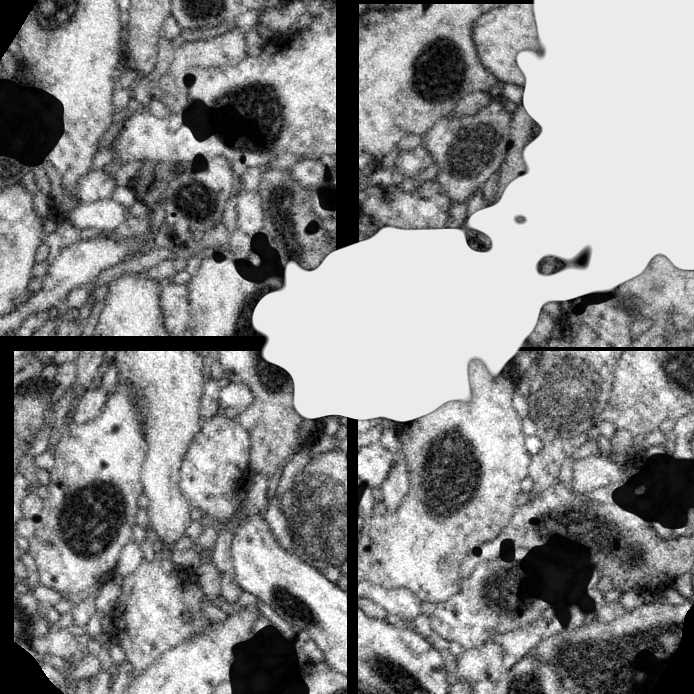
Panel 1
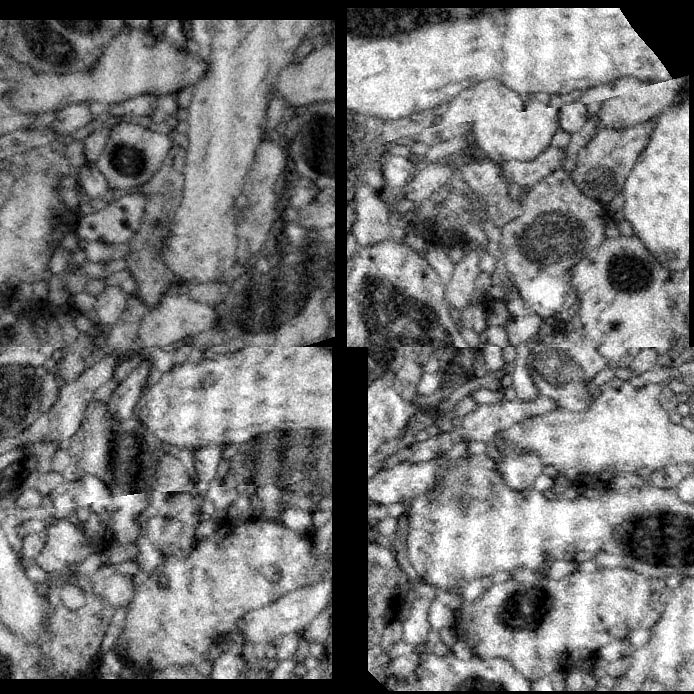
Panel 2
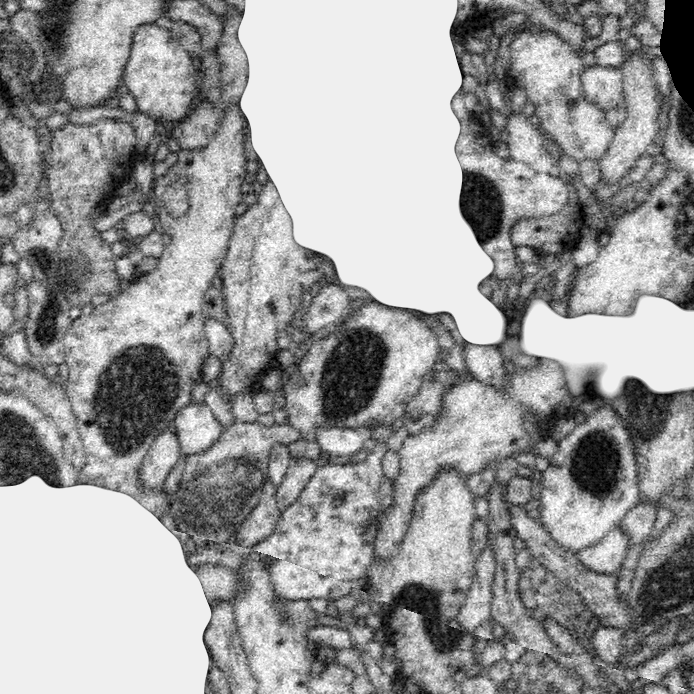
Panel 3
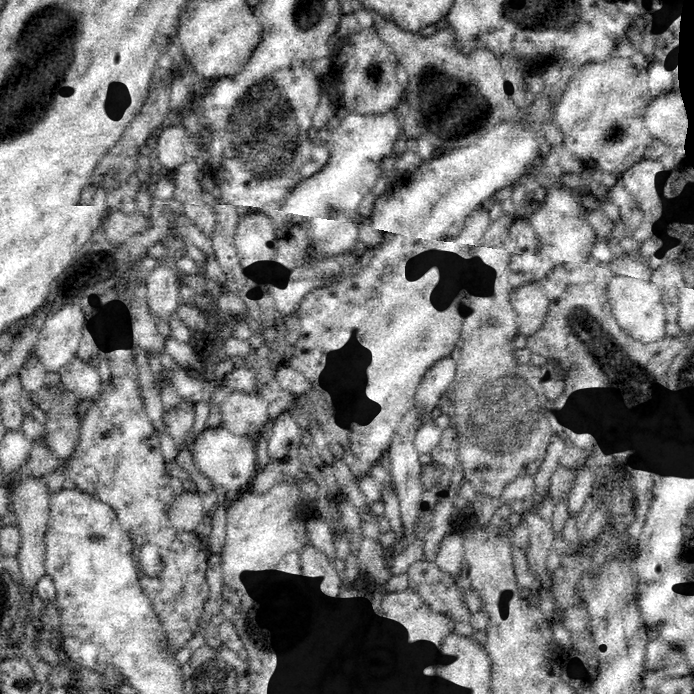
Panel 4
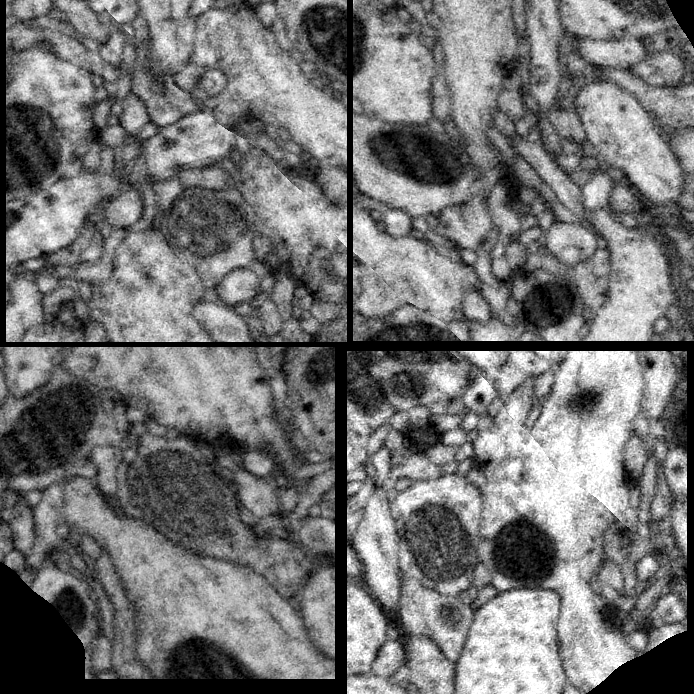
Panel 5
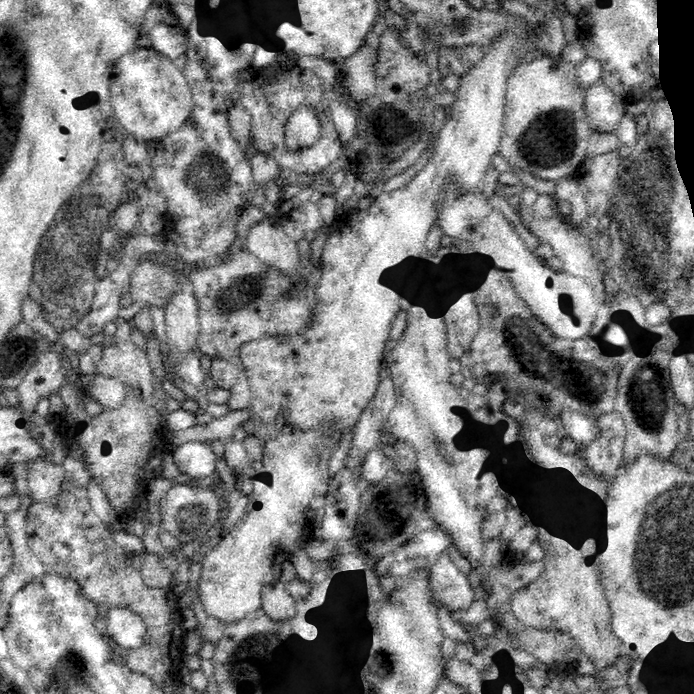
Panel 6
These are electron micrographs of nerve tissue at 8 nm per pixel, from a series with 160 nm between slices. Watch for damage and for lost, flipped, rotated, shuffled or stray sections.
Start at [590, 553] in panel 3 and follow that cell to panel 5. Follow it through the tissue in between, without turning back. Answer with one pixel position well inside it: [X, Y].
[619, 54]

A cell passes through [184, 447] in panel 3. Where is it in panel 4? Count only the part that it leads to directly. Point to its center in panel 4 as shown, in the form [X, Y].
[244, 415]

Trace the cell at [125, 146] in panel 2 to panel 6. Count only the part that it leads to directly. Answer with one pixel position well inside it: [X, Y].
[459, 308]

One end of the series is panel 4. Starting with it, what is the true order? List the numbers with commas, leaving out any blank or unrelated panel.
4, 6, 2, 5, 1, 3

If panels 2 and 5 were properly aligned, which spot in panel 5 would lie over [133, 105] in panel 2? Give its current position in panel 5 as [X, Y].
[507, 360]

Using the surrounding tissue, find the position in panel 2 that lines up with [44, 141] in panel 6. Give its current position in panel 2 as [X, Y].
[387, 63]

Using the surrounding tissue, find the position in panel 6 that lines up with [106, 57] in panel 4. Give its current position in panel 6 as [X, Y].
[41, 136]

